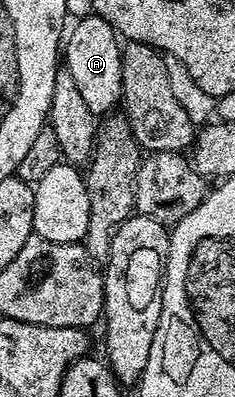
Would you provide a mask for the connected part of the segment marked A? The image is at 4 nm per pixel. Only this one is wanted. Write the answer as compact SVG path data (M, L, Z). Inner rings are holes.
M83 16L77 21L74 29L69 29L64 40L64 71L72 74L73 81L76 82L76 90L80 90L80 98L84 98L88 110L94 112L95 117L102 118L113 113L119 107L122 99L122 50L120 37L104 18L95 16Z

